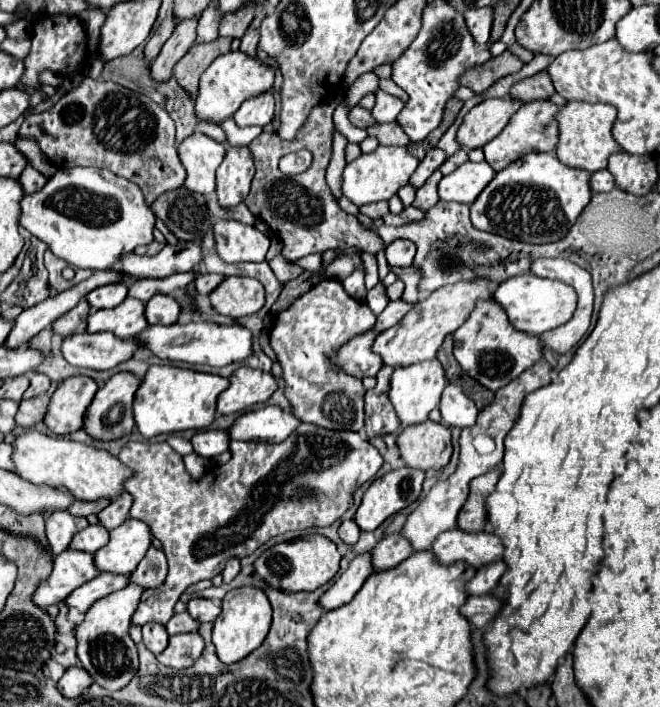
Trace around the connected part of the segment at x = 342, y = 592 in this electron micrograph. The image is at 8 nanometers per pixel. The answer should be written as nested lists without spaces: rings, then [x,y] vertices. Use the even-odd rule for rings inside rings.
[[[371,553],[357,555],[351,561],[349,569],[319,597],[319,605],[323,607],[323,611],[331,611],[347,605],[365,583],[367,569],[371,569]]]

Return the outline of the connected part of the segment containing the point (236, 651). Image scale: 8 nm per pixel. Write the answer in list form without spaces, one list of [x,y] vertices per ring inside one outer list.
[[[239,587],[225,595],[223,599],[223,611],[213,623],[213,645],[217,649],[217,657],[231,665],[247,657],[251,651],[255,651],[263,639],[267,637],[271,627],[271,603],[263,589],[257,587]]]

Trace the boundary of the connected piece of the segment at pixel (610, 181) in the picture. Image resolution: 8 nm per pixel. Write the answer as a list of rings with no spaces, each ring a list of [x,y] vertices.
[[[607,169],[593,173],[593,175],[591,175],[591,189],[593,189],[595,193],[607,193],[607,191],[615,189],[615,179],[613,179],[613,175],[611,175]]]

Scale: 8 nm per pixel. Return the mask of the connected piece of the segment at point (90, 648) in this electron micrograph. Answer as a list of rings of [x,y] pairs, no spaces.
[[[127,583],[127,587],[95,601],[85,613],[83,623],[75,629],[79,661],[91,673],[93,681],[109,691],[125,687],[137,673],[139,659],[137,659],[135,643],[129,637],[129,627],[131,627],[131,615],[139,605],[143,591],[145,589],[141,585]]]

